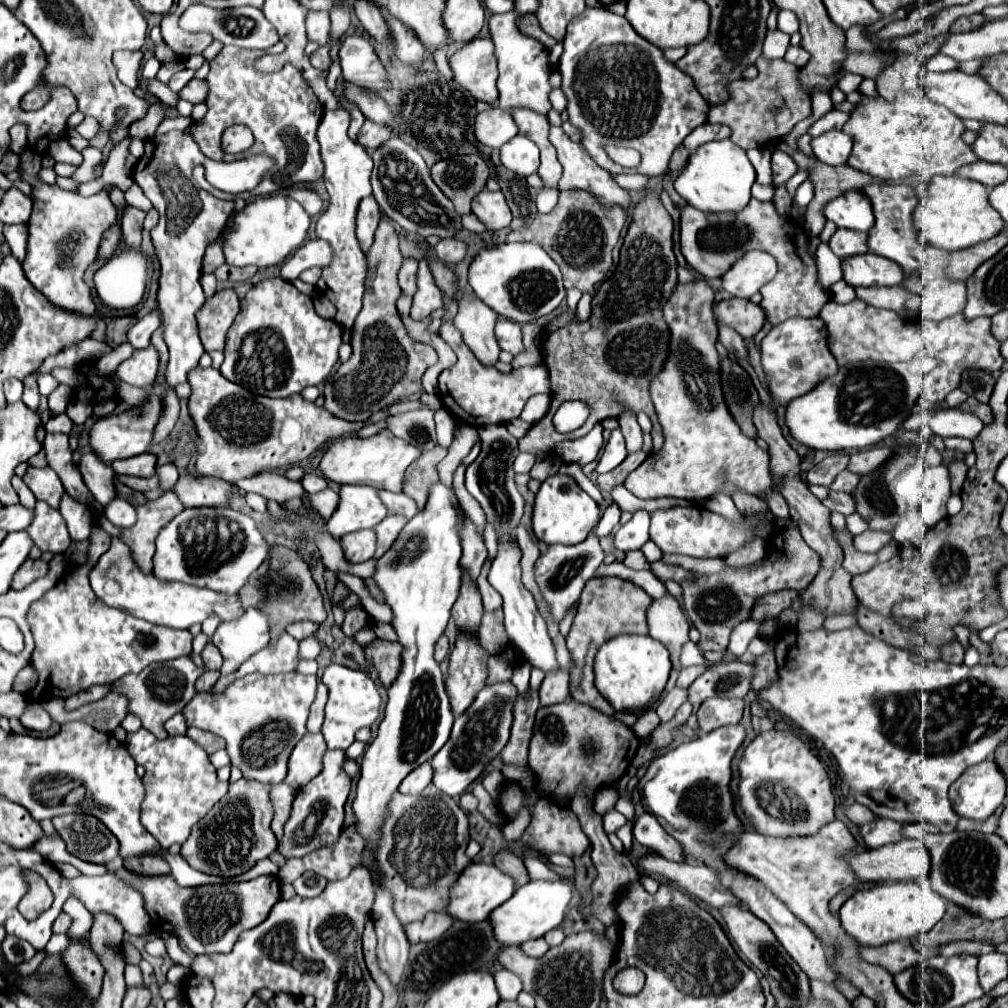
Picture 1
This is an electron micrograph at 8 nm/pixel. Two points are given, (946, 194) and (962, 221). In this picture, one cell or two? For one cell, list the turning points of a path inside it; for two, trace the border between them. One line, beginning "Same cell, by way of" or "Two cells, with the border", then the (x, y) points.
Same cell, by way of (957, 207)

